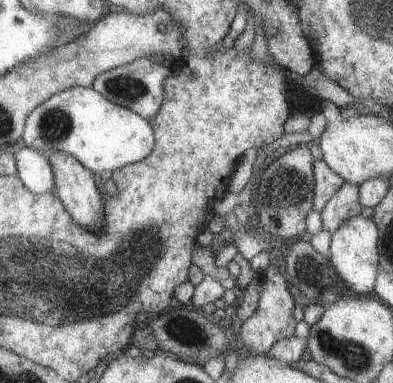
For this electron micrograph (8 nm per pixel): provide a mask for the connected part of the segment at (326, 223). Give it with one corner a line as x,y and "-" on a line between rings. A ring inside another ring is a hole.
344,182
319,211
321,229
335,232
343,221
360,214
360,211
358,186

